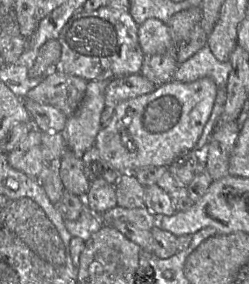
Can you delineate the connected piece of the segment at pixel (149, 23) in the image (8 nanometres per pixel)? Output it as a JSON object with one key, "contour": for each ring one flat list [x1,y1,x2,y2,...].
{"contour":[[148,18,138,27,138,38,144,55,163,54,173,47,167,23]]}

